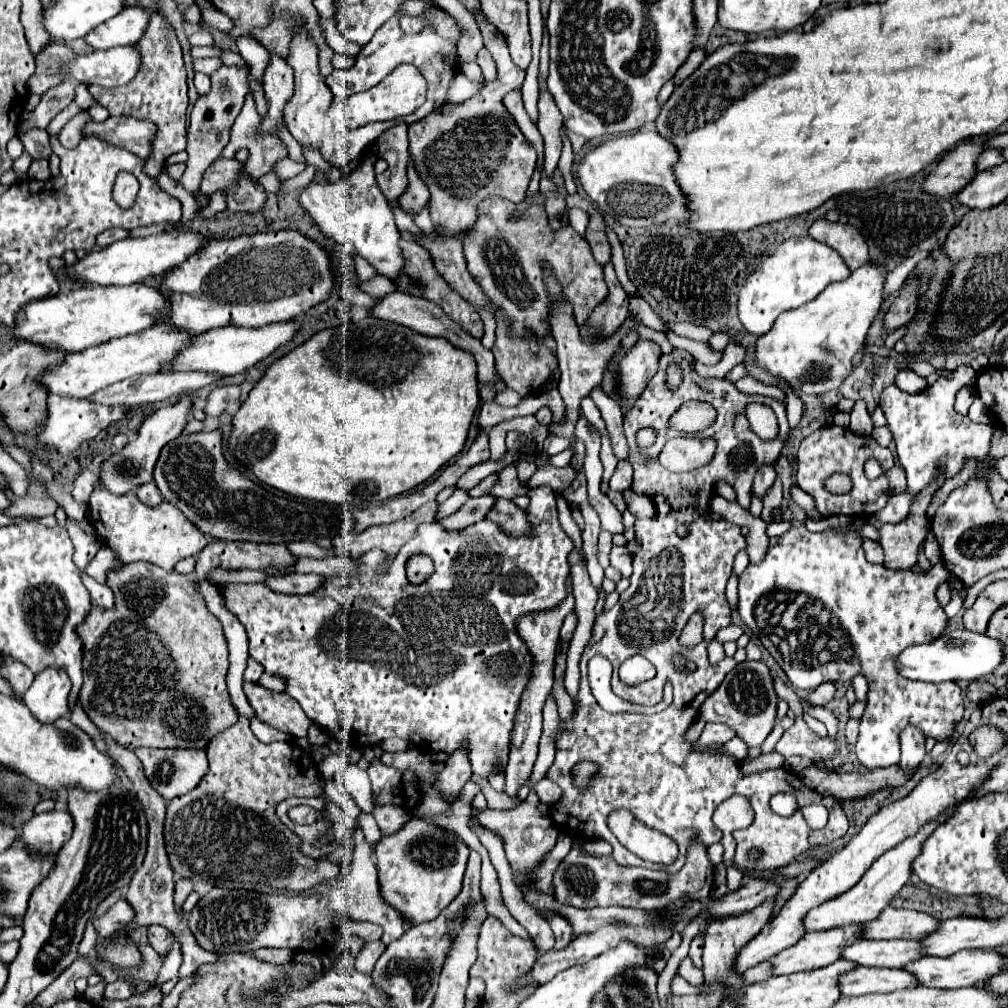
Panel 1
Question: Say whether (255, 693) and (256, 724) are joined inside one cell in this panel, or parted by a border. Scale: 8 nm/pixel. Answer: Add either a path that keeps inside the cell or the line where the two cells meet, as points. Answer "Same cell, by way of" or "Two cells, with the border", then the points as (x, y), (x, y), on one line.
Two cells, with the border (255, 715), (259, 720), (271, 725), (272, 729), (287, 733), (295, 739)

